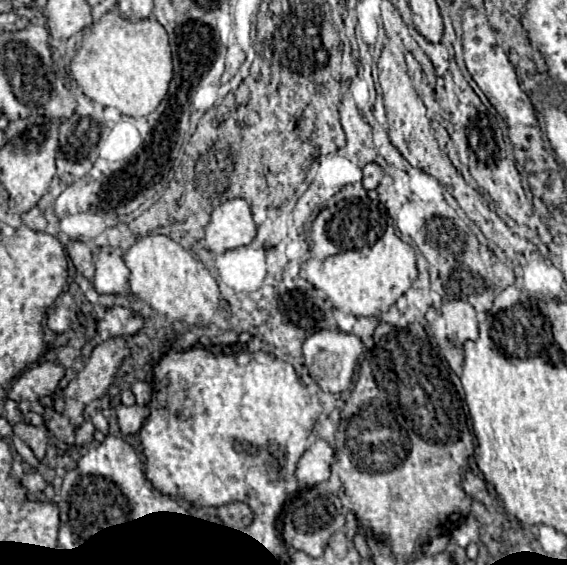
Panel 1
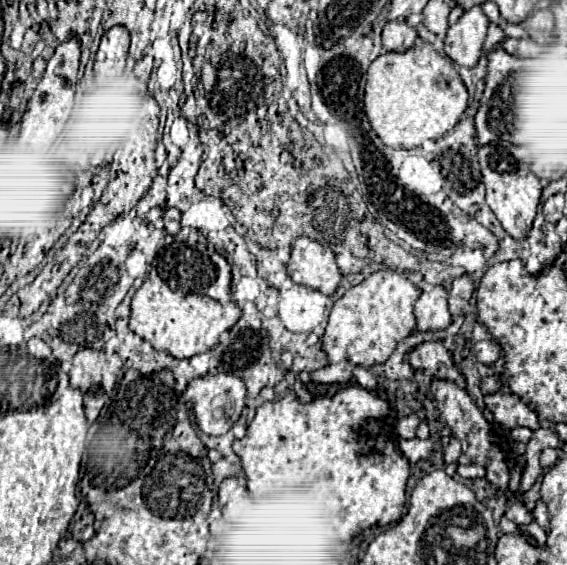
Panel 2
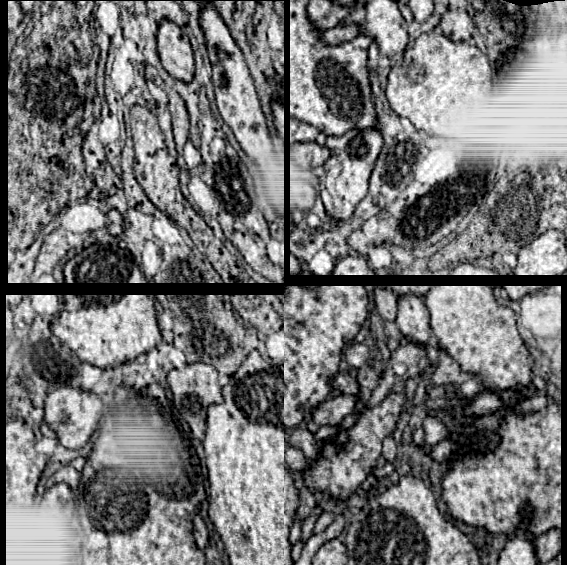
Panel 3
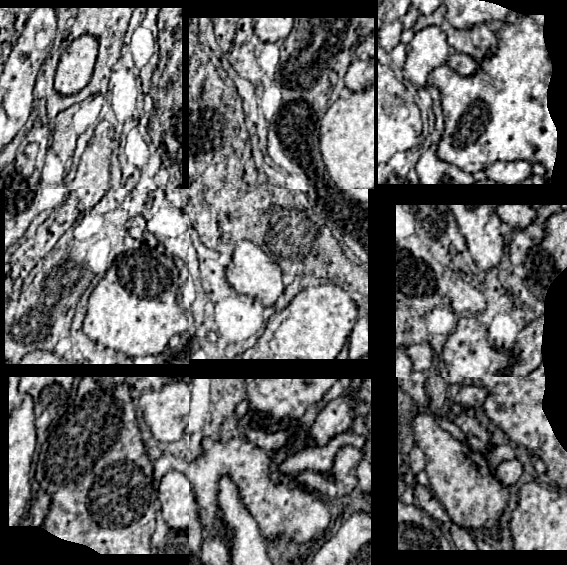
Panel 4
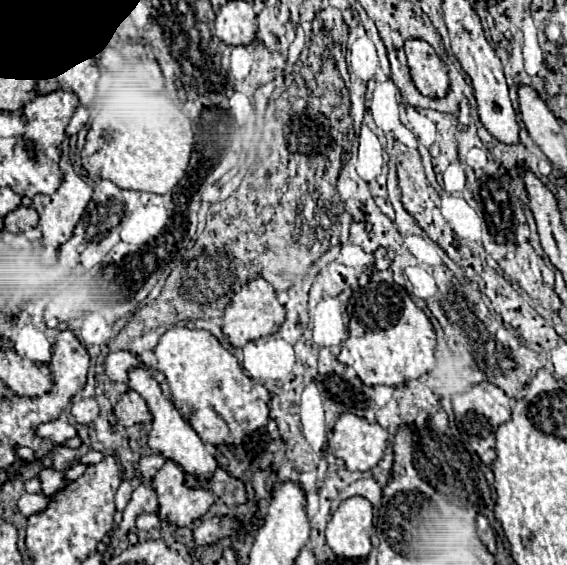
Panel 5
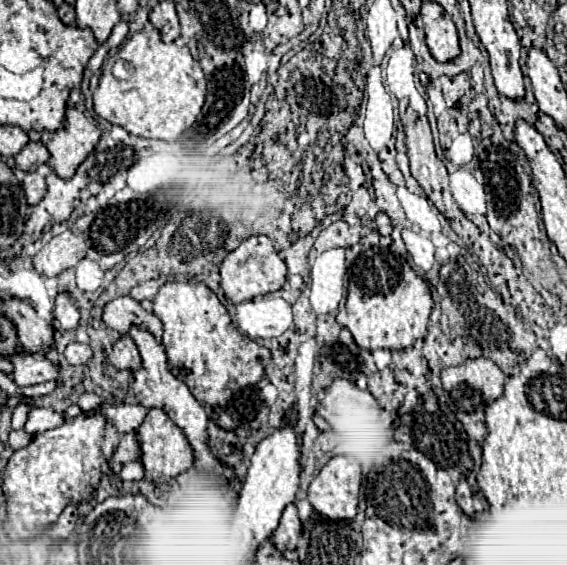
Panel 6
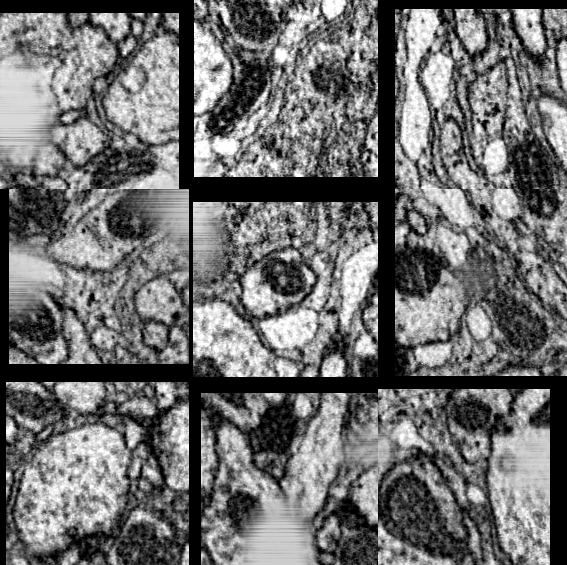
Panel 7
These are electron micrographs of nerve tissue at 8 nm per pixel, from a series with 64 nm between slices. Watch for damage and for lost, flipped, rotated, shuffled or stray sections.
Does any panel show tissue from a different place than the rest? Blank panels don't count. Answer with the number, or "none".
none

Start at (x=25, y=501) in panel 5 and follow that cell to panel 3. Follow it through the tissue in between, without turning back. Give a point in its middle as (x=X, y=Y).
(x=295, y=458)

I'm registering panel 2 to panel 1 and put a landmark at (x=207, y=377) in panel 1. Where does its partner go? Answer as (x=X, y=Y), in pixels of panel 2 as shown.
(x=342, y=414)

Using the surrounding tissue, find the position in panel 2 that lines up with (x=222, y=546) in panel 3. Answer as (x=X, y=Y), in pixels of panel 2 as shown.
(x=66, y=534)

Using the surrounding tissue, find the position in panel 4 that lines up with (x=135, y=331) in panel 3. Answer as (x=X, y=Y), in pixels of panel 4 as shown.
(x=107, y=321)

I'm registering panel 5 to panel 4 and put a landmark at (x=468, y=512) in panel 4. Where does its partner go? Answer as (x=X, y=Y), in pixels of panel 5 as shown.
(x=73, y=551)

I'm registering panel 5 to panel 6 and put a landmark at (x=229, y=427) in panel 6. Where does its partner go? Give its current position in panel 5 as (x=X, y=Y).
(x=240, y=472)

